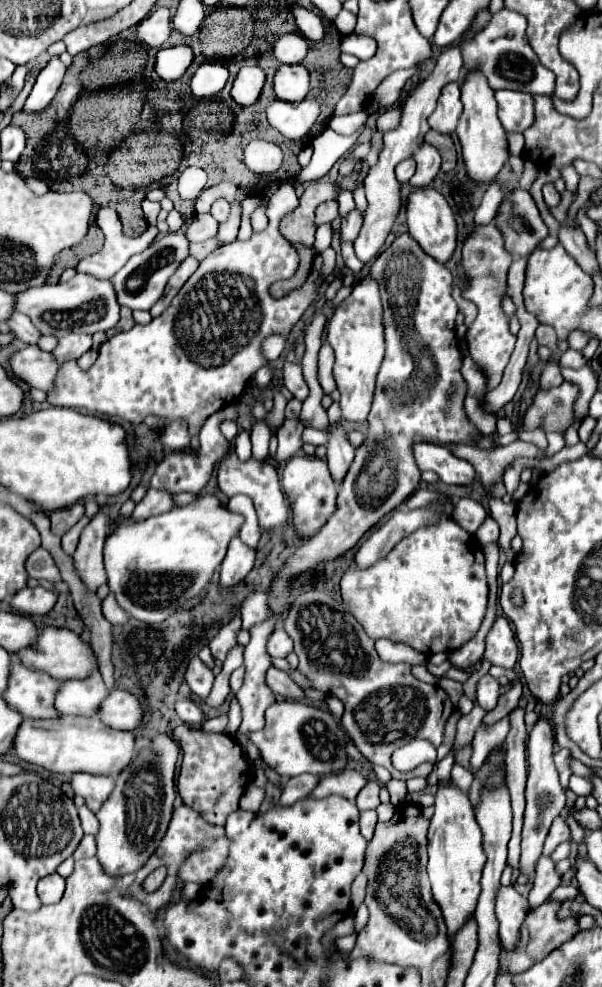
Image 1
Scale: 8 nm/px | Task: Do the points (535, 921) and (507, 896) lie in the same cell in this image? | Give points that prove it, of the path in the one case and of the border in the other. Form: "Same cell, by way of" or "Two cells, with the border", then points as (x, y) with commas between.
Two cells, with the border (502, 950), (508, 953), (517, 949), (518, 941), (520, 940), (520, 928), (526, 919), (526, 914), (529, 914), (529, 909), (531, 909)

